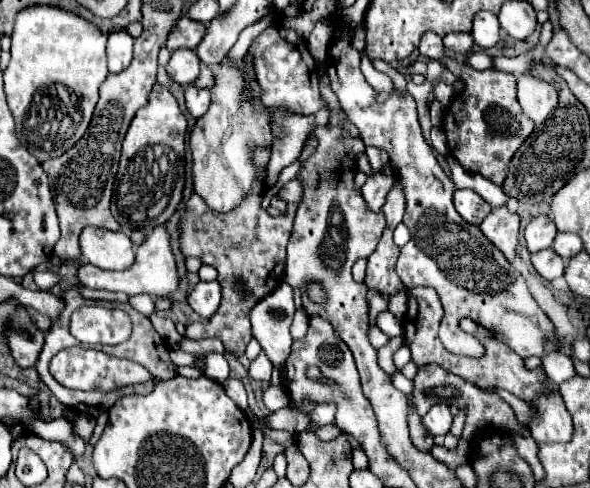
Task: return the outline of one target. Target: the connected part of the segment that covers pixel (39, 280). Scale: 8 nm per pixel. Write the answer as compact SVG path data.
M34 272L34 281L41 290L49 290L55 286L60 277L53 272Z

